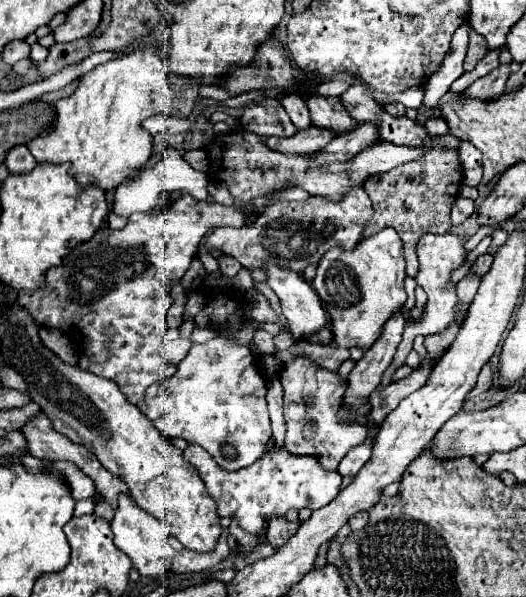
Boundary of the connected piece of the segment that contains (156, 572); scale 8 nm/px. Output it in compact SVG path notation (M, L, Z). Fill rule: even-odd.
M121 496L119 498L119 508L117 508L115 516L113 516L111 530L115 534L115 546L131 558L133 568L141 576L161 578L171 570L171 560L175 556L175 550L169 544L171 528L165 522L155 520L153 516L149 516L147 512L137 508L137 504L133 502L131 496Z

